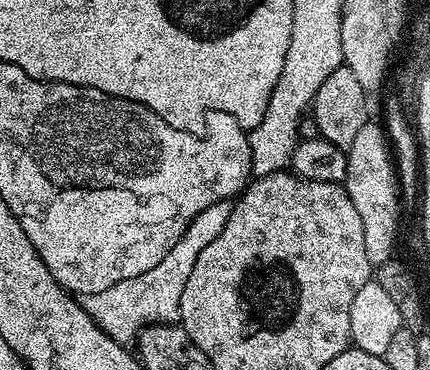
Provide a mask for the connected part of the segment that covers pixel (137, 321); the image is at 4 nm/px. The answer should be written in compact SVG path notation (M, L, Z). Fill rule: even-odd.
M231 200L219 201L206 211L199 213L190 223L187 233L158 263L158 267L150 267L150 271L143 274L144 289L142 283L135 277L134 279L122 279L118 293L110 295L108 299L126 299L126 301L108 301L108 305L102 303L82 303L86 315L106 331L119 345L128 347L139 337L141 329L147 325L171 325L180 320L180 304L182 303L182 290L186 288L186 279L190 279L190 271L194 271L194 262L198 260L198 255L222 235L222 227L226 227L226 219L230 219L230 211L233 202ZM140 283L140 289L138 289Z

